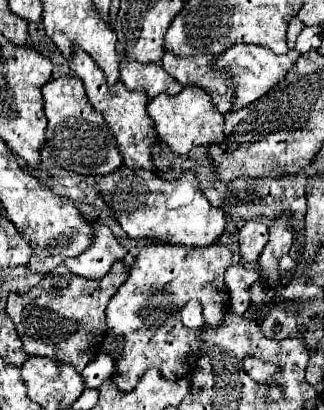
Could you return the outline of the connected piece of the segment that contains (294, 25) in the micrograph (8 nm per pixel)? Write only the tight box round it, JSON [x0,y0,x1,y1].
[288,16,304,48]

